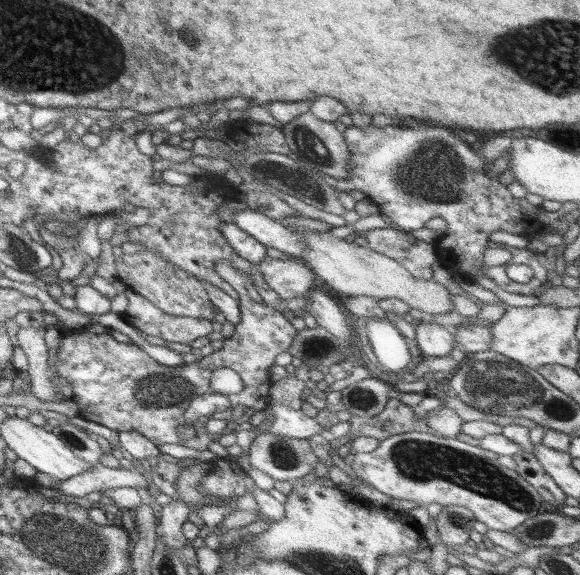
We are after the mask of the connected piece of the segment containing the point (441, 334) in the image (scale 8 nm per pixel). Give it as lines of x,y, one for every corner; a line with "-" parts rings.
424,319
414,324
415,335
412,344
424,358
448,357
455,344
451,328
435,324
431,319

